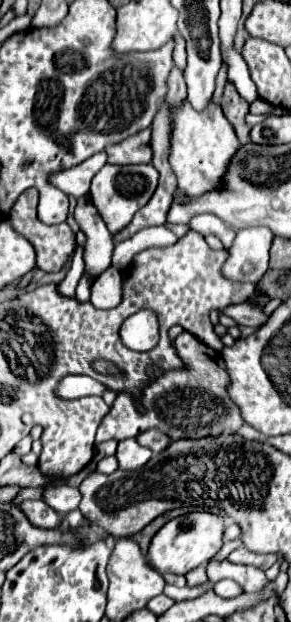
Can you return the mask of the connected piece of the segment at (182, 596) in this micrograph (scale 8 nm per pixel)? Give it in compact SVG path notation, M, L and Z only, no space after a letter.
M210 580L208 582L204 582L204 584L200 584L200 586L194 586L194 588L176 588L176 586L166 586L164 588L164 594L166 596L170 596L170 598L174 598L176 602L180 602L180 600L192 600L192 598L200 598L202 594L206 594L208 590L210 590L212 586L210 586Z

